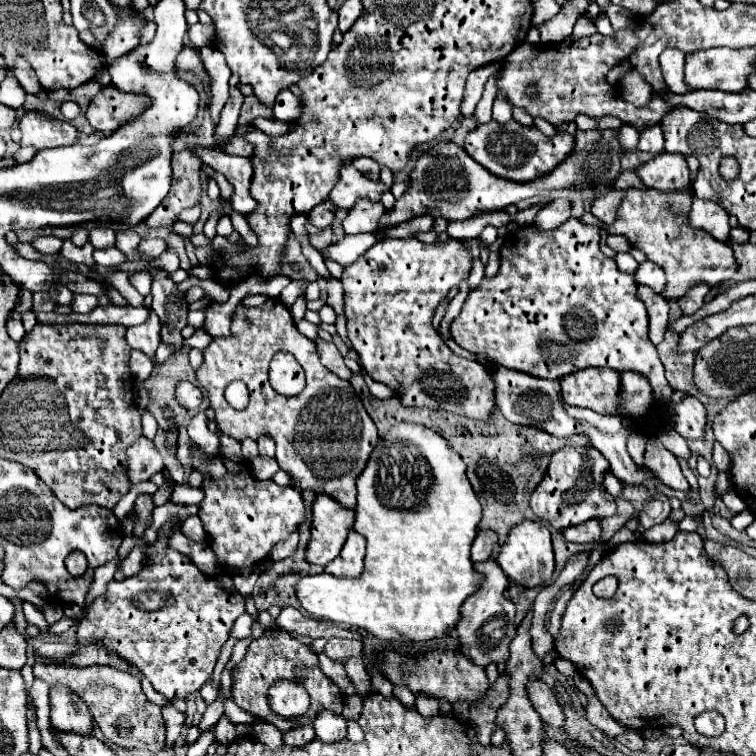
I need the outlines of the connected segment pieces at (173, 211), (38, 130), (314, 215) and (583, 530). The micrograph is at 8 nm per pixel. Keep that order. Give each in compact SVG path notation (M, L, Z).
M178 151L174 153L174 177L172 189L164 203L160 203L150 217L144 221L148 227L170 227L178 213L184 209L194 207L200 203L200 169L202 161L192 151Z
M26 113L20 121L20 131L22 131L22 145L30 145L38 151L46 147L62 147L74 143L90 146L114 133L98 130L90 134L80 133L68 121L50 119L44 113Z
M324 201L324 203L320 203L318 207L314 207L310 213L308 213L308 223L312 223L314 227L320 227L320 229L324 229L324 227L328 227L332 221L334 221L334 207L332 207L332 203L328 203L328 201Z
M592 519L592 521L580 523L580 525L568 527L562 533L564 533L564 539L566 541L586 545L586 543L598 543L600 541L600 535L602 535L602 529L600 529L598 519Z

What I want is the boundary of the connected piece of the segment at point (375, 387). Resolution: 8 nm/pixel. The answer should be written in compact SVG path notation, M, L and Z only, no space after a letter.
M364 375L364 379L366 379L366 385L368 385L368 389L370 389L370 393L374 395L374 397L380 397L380 399L388 399L388 397L394 397L394 391L388 387L388 385L384 385L384 383L376 383L372 377L368 377L368 375Z

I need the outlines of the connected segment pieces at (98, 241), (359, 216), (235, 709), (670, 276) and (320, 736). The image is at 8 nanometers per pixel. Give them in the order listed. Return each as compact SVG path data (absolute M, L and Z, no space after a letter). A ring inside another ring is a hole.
M94 227L90 231L90 243L98 249L114 245L114 237L116 237L116 233L110 227Z
M362 199L356 203L354 209L348 211L346 219L342 221L346 233L374 233L378 227L378 217L382 217L384 205L380 201Z
M228 695L226 697L226 701L224 701L224 715L234 723L234 725L238 725L238 723L254 723L254 719L256 717L252 717L250 713L244 713L244 709L240 709L234 701L232 701L232 697Z
M628 189L622 197L616 219L612 225L604 225L608 235L624 235L632 247L642 249L648 259L660 265L666 273L666 289L664 299L680 299L686 291L698 283L706 281L708 285L716 285L720 281L728 281L736 275L736 259L732 249L714 239L710 233L702 229L692 229L688 225L688 211L692 205L690 193L656 193L654 189Z
M324 711L320 713L320 717L316 717L314 731L316 731L316 739L322 743L342 741L346 737L346 719Z

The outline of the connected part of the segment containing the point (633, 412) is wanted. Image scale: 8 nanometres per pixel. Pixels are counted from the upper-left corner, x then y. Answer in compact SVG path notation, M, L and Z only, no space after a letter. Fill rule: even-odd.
M622 373L624 377L624 409L620 415L624 417L640 417L652 405L652 387L648 379L640 373Z

